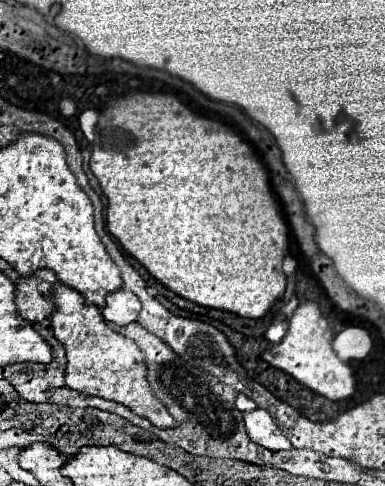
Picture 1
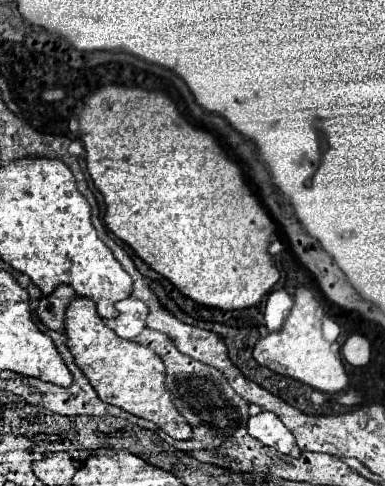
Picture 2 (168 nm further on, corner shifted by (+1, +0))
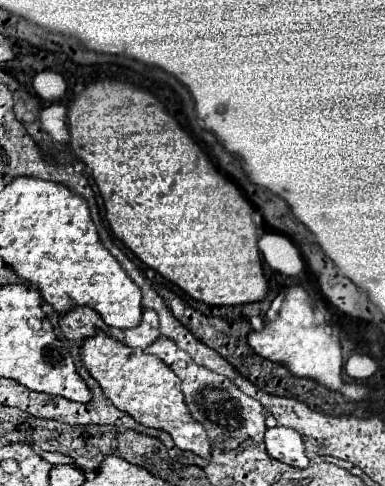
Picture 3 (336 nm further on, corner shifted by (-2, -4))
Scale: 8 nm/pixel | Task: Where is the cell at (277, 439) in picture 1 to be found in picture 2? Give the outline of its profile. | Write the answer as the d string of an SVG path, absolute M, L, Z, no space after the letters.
M261 412L257 416L251 416L249 418L249 434L253 438L257 438L261 444L277 448L281 454L289 454L293 458L301 454L293 434L285 428L285 424L273 412Z

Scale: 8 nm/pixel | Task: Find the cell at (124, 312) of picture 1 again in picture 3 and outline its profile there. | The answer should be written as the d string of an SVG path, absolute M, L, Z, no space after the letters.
M144 310L140 326L128 328L128 330L124 330L124 334L126 334L124 344L130 346L130 348L144 350L150 344L154 344L160 338L160 328L158 328L158 316L156 316L156 312L154 310Z

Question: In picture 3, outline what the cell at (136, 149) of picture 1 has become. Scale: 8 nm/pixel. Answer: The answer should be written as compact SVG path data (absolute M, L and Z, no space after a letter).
M100 80L100 82L88 84L84 88L84 92L78 94L74 98L74 102L68 104L66 118L68 118L68 132L70 132L70 148L88 168L92 168L96 186L100 188L100 194L102 194L104 204L106 204L106 220L110 224L112 234L118 240L122 240L146 266L154 268L166 280L178 284L192 298L206 302L210 306L238 306L238 304L246 304L246 302L258 302L268 294L268 284L266 284L266 278L262 274L260 250L256 244L258 232L256 232L256 224L252 222L252 212L254 212L252 204L242 196L242 192L238 190L238 186L232 180L218 174L218 168L212 164L208 154L192 140L192 136L186 130L182 130L178 126L178 122L166 112L166 108L162 106L162 102L158 98L154 98L150 92L140 90L128 82Z

